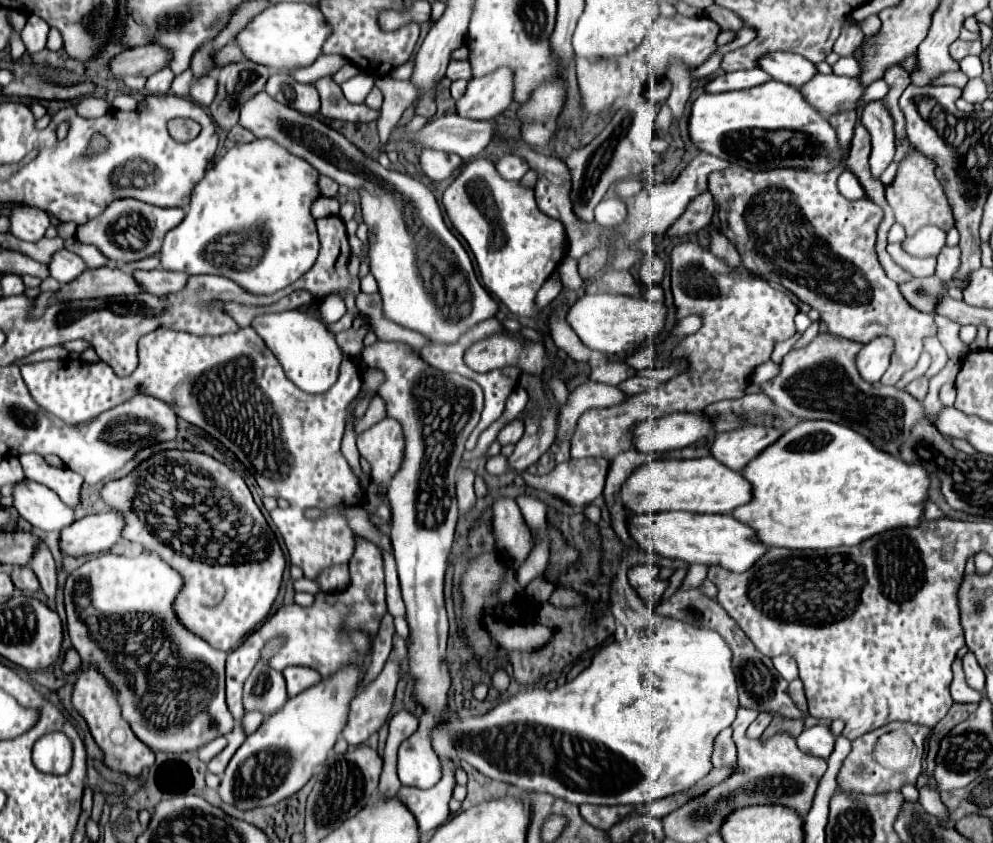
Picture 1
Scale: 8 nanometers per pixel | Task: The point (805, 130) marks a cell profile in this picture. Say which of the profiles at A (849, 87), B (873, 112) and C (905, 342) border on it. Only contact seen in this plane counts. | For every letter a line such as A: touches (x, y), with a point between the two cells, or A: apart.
A: touches (810, 104)
B: apart
C: touches (784, 165)

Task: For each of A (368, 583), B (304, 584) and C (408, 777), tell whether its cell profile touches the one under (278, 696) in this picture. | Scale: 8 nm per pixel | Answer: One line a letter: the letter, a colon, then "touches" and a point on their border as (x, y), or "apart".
A: touches (243, 686)
B: apart
C: apart

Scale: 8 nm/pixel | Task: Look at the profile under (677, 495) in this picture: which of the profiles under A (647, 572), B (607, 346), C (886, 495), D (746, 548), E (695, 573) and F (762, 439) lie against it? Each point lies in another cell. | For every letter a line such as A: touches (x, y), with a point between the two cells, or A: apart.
A: apart
B: apart
C: touches (750, 491)
D: touches (681, 510)
E: apart
F: touches (723, 464)

